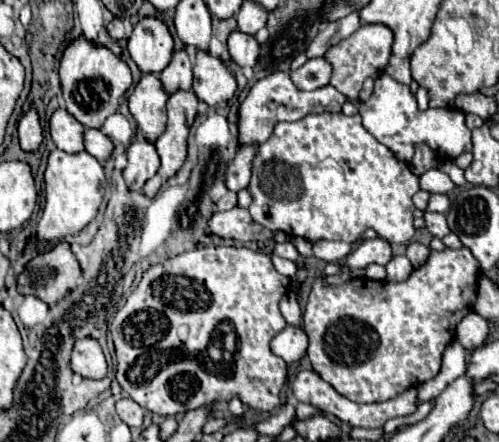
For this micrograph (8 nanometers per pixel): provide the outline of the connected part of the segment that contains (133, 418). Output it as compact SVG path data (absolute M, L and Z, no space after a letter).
M128 396L120 398L116 402L116 412L128 426L142 426L144 408L140 404L136 404L132 398L128 398Z

